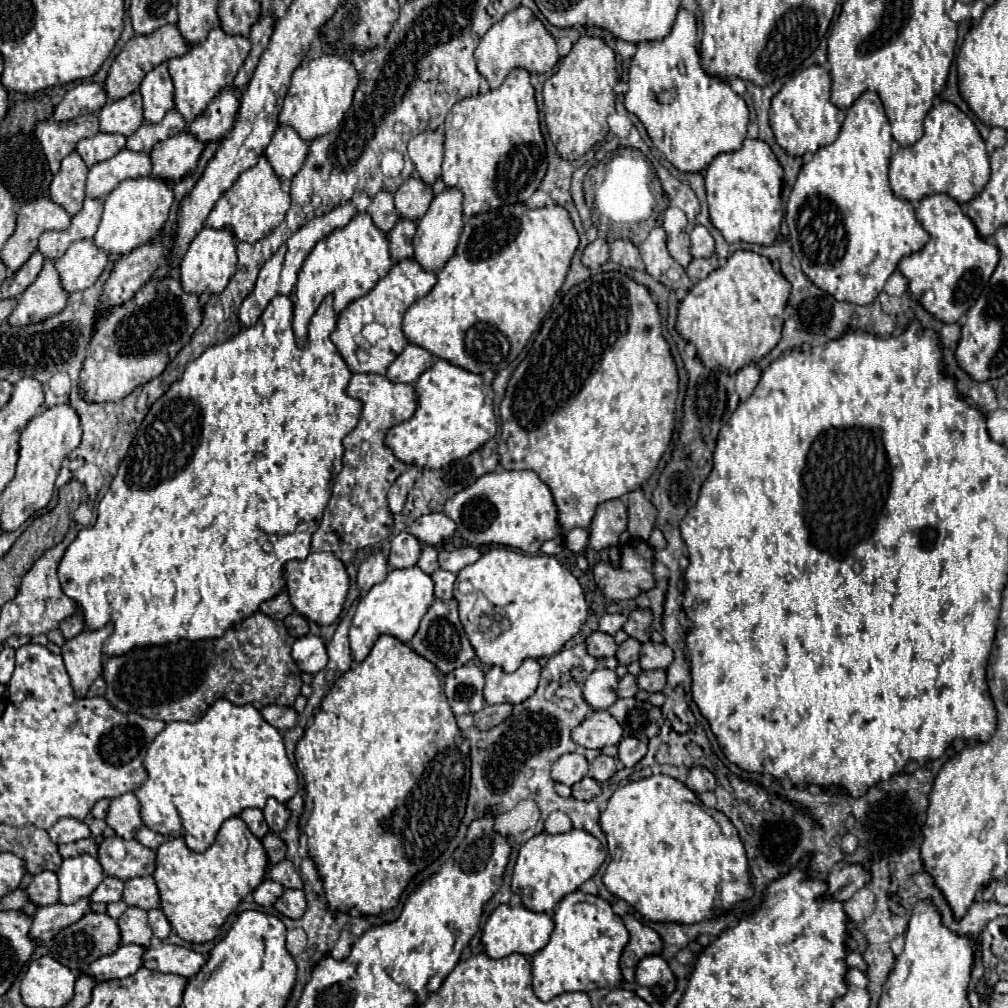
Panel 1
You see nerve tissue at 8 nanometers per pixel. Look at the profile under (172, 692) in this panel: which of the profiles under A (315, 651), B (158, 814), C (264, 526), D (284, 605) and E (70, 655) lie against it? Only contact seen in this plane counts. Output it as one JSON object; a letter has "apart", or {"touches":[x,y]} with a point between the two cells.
{"A":{"touches":[293,658]},"B":{"touches":[209,707]},"C":{"touches":[182,639]},"D":{"touches":[269,616]},"E":{"touches":[102,666]}}

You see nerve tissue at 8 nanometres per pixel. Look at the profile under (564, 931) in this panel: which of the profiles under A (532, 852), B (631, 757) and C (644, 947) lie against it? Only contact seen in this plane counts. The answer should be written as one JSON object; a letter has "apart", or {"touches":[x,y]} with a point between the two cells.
{"A":{"touches":[562,898]},"B":"apart","C":{"touches":[624,948]}}

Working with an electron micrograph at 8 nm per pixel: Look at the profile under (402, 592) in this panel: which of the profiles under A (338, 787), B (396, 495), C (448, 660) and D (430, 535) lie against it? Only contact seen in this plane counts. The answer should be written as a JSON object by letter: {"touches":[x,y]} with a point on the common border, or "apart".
{"A":{"touches":[375,642]},"B":"apart","C":{"touches":[420,621]},"D":"apart"}

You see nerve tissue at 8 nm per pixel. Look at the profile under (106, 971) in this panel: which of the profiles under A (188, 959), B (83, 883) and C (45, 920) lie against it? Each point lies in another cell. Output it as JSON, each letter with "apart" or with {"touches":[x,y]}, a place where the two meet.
{"A":{"touches":[142,956]},"B":"apart","C":"apart"}

